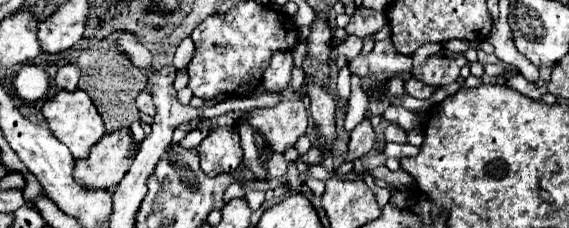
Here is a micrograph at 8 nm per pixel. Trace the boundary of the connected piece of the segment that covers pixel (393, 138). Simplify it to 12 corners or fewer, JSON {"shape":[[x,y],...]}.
{"shape":[[396,124],[384,128],[386,142],[406,142],[406,132]]}

